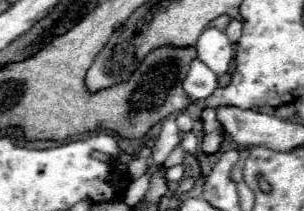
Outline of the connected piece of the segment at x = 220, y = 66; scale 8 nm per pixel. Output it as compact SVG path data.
M207 28L201 32L197 40L197 58L209 66L217 76L229 70L229 62L233 58L233 44L225 36L225 32L217 28Z

